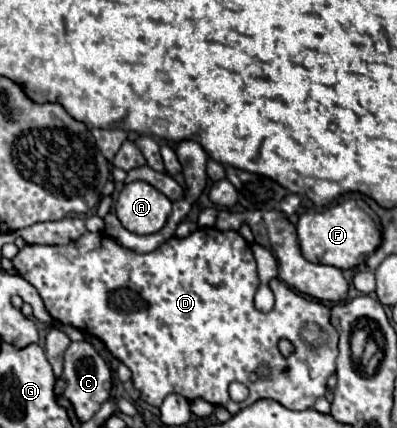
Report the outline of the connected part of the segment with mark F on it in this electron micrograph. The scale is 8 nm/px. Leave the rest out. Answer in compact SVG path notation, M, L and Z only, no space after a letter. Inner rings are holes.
M345 198L323 212L301 214L297 222L297 236L301 252L309 262L329 264L341 270L359 266L381 244L381 230L375 214L361 198Z

